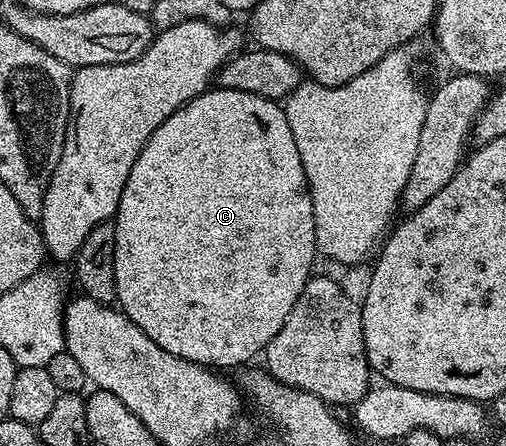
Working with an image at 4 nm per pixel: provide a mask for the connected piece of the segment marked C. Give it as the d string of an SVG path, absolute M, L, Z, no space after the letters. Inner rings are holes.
M210 87L203 94L195 97L194 100L187 101L179 110L175 110L175 114L171 114L171 118L167 118L167 122L163 122L163 126L159 126L159 130L155 130L155 134L151 134L151 138L147 138L139 158L135 158L135 166L131 166L131 174L127 174L127 186L123 186L123 198L119 198L119 206L115 217L116 303L119 305L120 311L124 312L127 318L131 318L131 322L135 322L135 326L139 326L139 330L143 330L143 334L147 334L147 338L151 338L151 342L155 342L155 346L167 350L167 354L175 354L187 362L212 366L217 370L225 370L221 368L237 368L240 364L245 364L248 360L255 359L256 356L258 359L264 353L265 347L271 342L271 338L275 338L275 334L279 334L279 330L283 330L287 314L291 314L291 306L295 306L299 294L303 294L303 286L308 282L311 273L314 271L313 259L318 259L318 256L317 239L315 238L315 218L313 217L311 194L307 186L303 162L299 158L299 149L295 147L295 137L291 135L291 126L287 126L285 109L276 100L268 100L259 94L247 94L243 90Z

